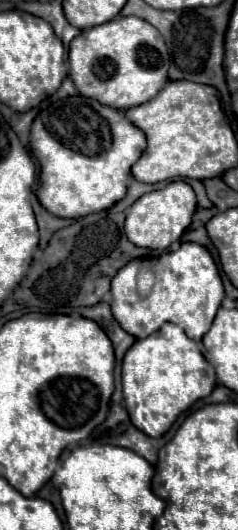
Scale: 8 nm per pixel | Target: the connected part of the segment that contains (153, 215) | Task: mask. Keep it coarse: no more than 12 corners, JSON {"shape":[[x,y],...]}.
{"shape":[[173,181],[125,219],[137,247],[167,249],[191,225],[195,191]]}

